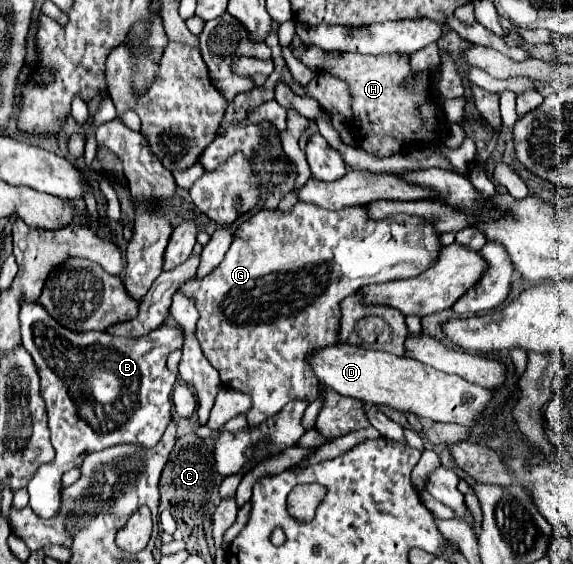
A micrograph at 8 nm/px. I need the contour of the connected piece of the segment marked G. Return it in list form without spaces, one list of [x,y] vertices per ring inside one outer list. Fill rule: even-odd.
[[[297,202],[289,214],[281,214],[279,210],[259,210],[249,220],[241,222],[223,262],[209,272],[209,276],[193,276],[189,282],[181,284],[181,290],[177,292],[191,296],[195,302],[199,310],[197,340],[201,342],[205,356],[209,356],[211,366],[219,370],[225,388],[247,392],[253,398],[247,422],[249,426],[259,426],[267,418],[279,414],[281,408],[293,400],[311,404],[317,398],[319,382],[305,358],[323,346],[339,342],[339,302],[343,298],[367,284],[413,278],[421,274],[433,264],[439,248],[439,234],[435,234],[431,222],[417,216],[401,214],[389,220],[369,220],[363,206],[329,212]],[[337,244],[339,264],[333,256],[333,248]]]

